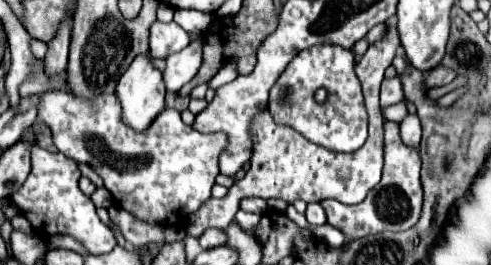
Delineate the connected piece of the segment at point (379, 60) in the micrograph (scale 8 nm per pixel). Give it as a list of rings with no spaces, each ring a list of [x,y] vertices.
[[[389,21],[387,31],[381,41],[369,45],[367,53],[361,57],[361,61],[355,65],[355,73],[363,87],[363,99],[365,109],[369,115],[369,137],[365,145],[353,153],[335,153],[321,145],[311,143],[295,129],[289,129],[289,125],[277,125],[269,113],[269,109],[261,109],[257,117],[251,121],[251,167],[247,175],[239,181],[235,181],[229,189],[229,193],[223,199],[207,199],[197,213],[189,215],[187,221],[187,235],[199,237],[205,229],[227,229],[239,211],[239,203],[245,197],[261,197],[271,199],[279,197],[287,203],[293,203],[295,199],[303,199],[307,203],[319,203],[323,199],[337,199],[347,205],[361,203],[369,189],[377,185],[381,179],[383,169],[383,115],[379,109],[379,85],[383,81],[385,69],[391,65],[395,53],[399,47],[399,35],[395,25]]]

